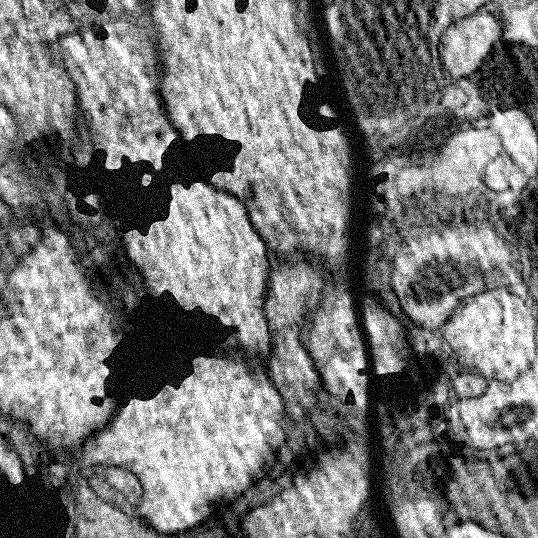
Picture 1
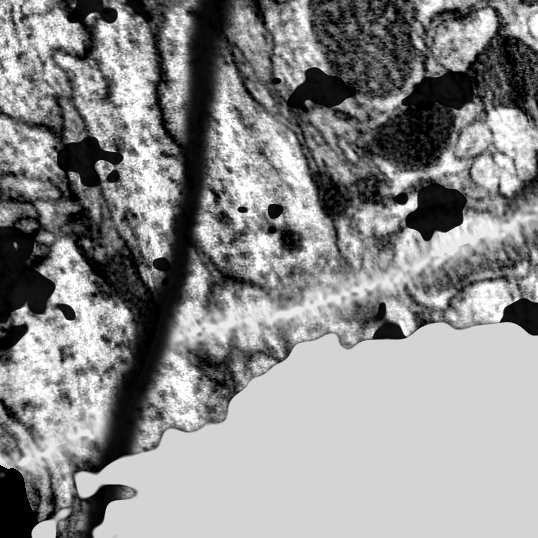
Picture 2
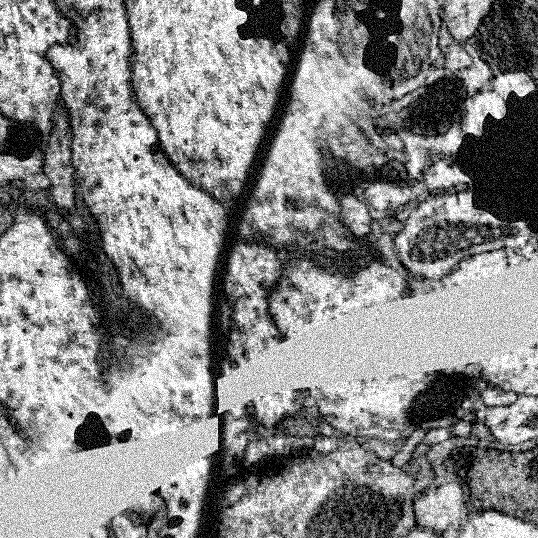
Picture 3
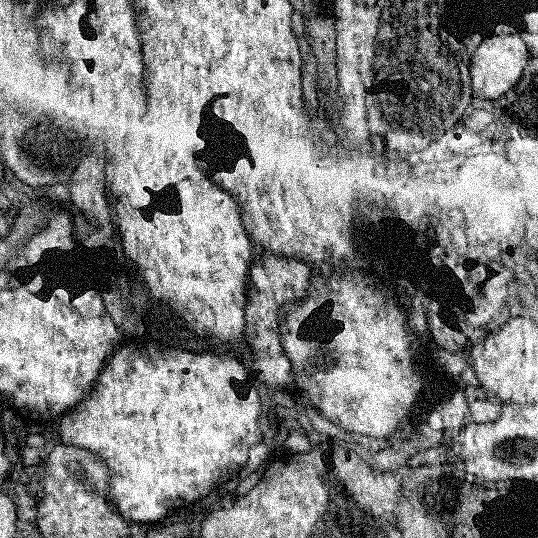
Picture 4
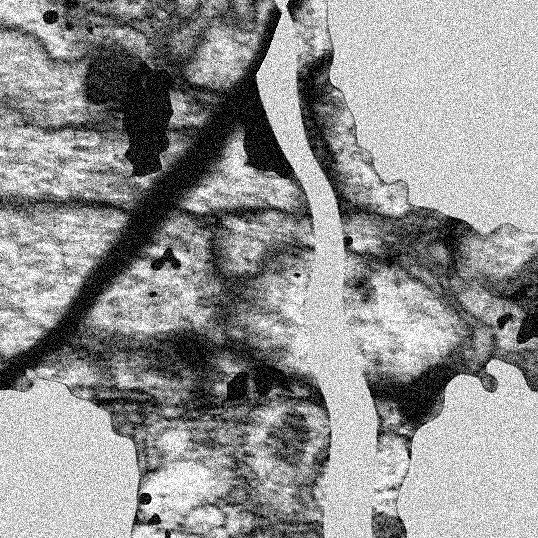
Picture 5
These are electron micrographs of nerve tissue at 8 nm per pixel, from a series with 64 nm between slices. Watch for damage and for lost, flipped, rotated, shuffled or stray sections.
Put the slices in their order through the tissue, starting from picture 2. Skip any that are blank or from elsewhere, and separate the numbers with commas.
2, 3, 1, 5, 4

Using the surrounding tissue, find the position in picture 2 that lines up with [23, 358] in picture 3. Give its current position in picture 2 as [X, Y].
[66, 388]

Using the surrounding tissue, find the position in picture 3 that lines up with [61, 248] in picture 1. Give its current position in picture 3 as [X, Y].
[36, 233]

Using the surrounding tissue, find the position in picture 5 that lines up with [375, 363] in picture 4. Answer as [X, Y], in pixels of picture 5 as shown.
[374, 338]

